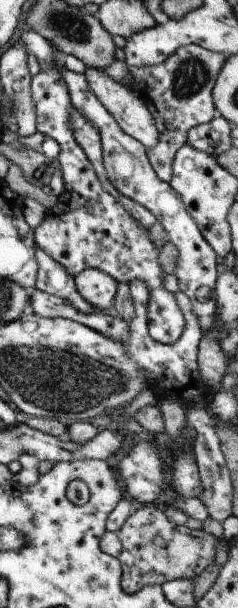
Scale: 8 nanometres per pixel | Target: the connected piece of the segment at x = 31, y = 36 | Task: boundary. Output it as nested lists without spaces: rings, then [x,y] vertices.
[[[24,27],[19,41],[27,48],[30,55],[34,55],[38,59],[41,70],[58,69],[61,72],[67,84],[72,106],[85,114],[85,117],[92,121],[92,124],[101,134],[103,165],[108,180],[116,187],[118,192],[151,210],[158,222],[162,224],[164,230],[168,233],[170,242],[178,249],[176,269],[173,273],[176,275],[179,290],[191,300],[193,313],[199,318],[203,334],[204,331],[212,330],[213,327],[217,326],[215,286],[218,276],[216,271],[218,270],[216,267],[218,255],[204,240],[194,219],[186,212],[179,194],[168,183],[158,178],[150,164],[145,146],[120,128],[115,118],[90,90],[86,77],[83,74],[69,71],[64,64],[60,64],[56,60],[56,50],[50,42],[34,30],[28,30]]]

